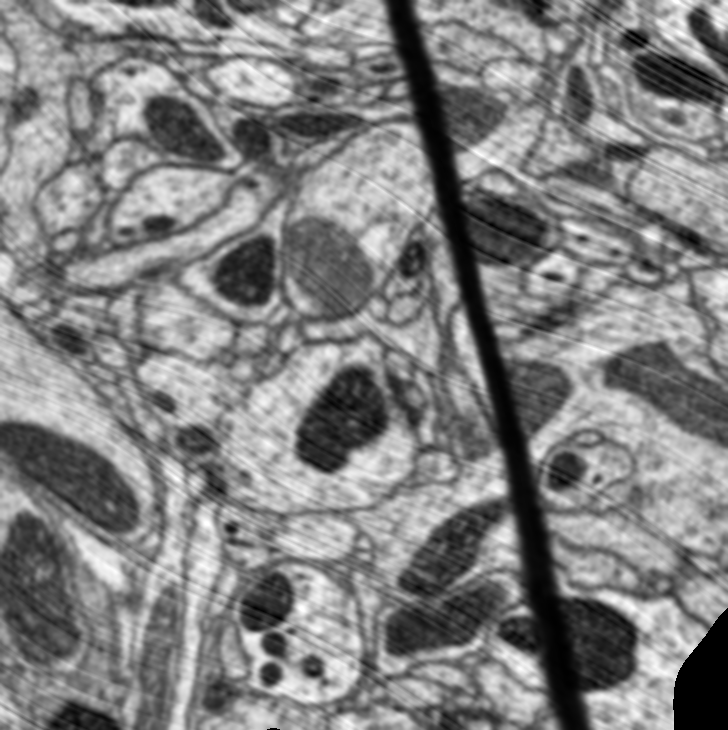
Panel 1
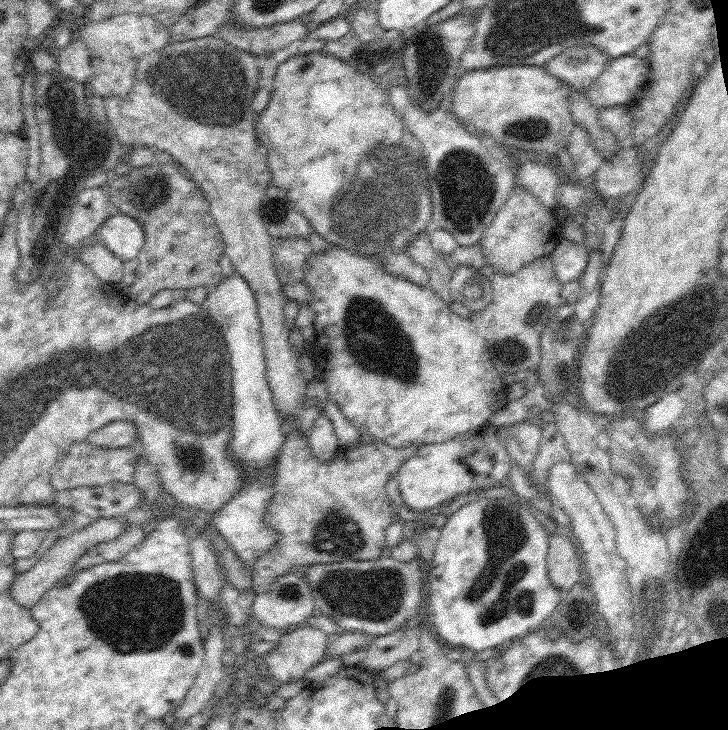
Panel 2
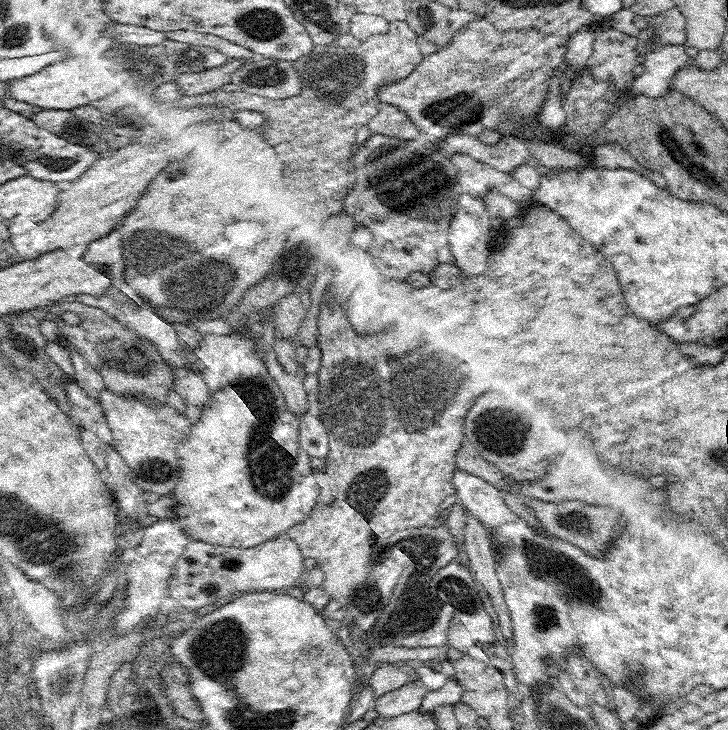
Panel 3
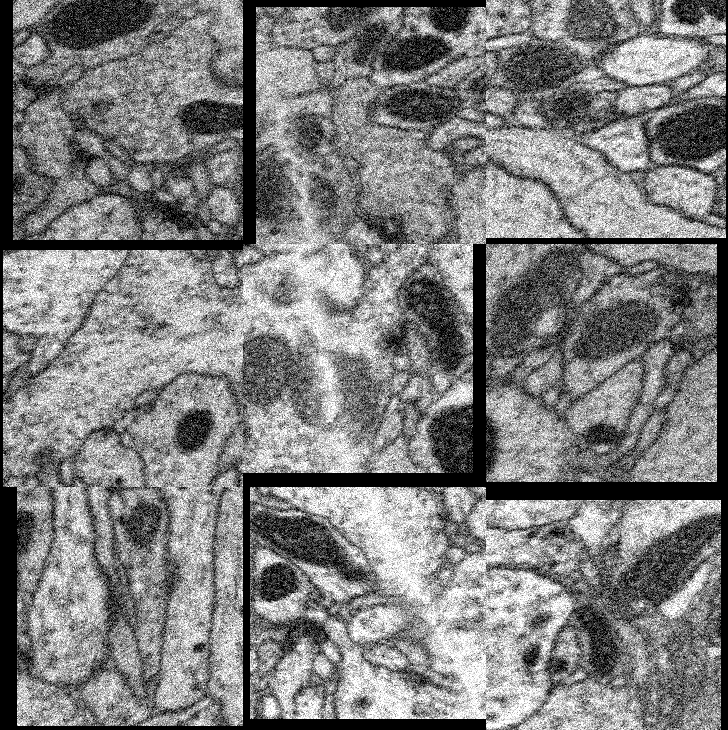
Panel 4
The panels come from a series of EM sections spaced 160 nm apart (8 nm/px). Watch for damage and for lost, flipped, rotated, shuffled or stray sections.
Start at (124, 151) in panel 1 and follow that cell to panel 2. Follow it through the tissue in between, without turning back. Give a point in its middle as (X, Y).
(580, 64)

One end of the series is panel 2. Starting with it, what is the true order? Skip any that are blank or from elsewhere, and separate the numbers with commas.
2, 1, 3, 4

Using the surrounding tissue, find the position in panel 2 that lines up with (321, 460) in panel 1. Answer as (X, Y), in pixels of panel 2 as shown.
(424, 380)

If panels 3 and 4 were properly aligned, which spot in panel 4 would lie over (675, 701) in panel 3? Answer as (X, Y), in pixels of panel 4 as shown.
(83, 717)

